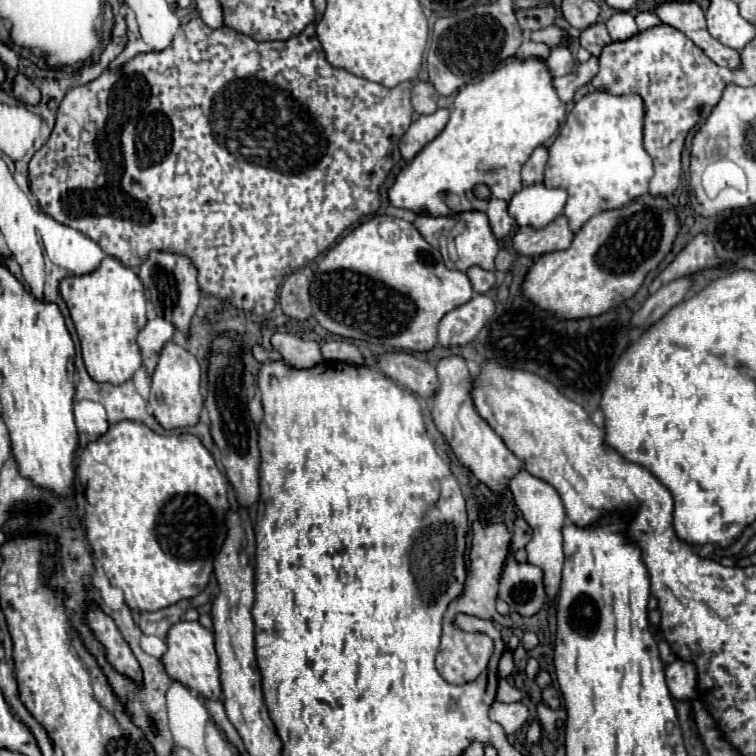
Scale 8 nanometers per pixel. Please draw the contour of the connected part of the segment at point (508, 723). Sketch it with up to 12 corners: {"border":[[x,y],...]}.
{"border":[[493,702],[489,718],[507,734],[527,722],[529,710],[523,704]]}

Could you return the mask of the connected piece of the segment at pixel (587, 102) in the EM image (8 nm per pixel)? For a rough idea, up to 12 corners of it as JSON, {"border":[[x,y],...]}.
{"border":[[585,94],[549,146],[573,232],[647,192],[641,96]]}

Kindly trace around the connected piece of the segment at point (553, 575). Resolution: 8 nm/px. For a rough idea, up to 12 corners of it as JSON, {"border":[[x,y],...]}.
{"border":[[519,470],[509,480],[533,528],[529,564],[553,600],[563,570],[563,502],[549,482]]}

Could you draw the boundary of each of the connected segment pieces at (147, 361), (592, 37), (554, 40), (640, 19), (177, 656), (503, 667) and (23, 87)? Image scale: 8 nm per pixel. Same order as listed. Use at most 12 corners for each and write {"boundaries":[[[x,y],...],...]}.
{"boundaries":[[[157,316],[139,332],[143,364],[157,366],[159,352],[175,334],[165,318]],[[593,24],[579,36],[579,44],[593,56],[611,42],[605,24]],[[557,26],[529,34],[533,42],[549,46],[569,46],[565,32]],[[653,12],[635,16],[641,32],[661,24]],[[179,622],[161,658],[171,678],[221,700],[213,632]],[[503,652],[499,660],[498,676],[508,678],[513,674],[513,654]],[[17,74],[13,78],[11,94],[25,104],[37,104],[41,92]]]}

